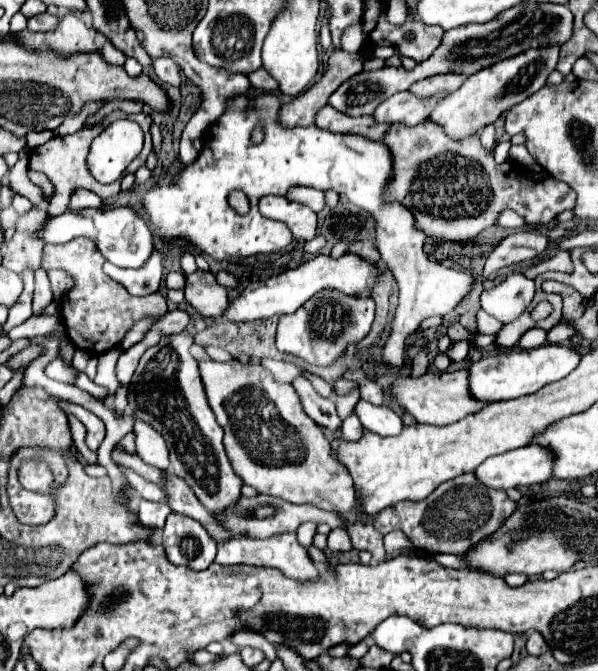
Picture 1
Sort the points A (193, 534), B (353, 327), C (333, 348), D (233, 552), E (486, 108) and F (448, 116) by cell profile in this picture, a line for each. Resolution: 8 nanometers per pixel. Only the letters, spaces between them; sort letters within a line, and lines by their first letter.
A
B C
D
E F

